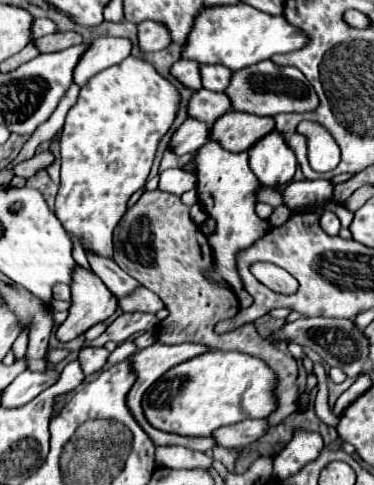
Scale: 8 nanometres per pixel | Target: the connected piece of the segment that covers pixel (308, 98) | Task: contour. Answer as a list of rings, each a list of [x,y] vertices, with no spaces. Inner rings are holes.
[[[272,60],[242,68],[234,72],[226,94],[232,100],[232,110],[256,114],[256,116],[276,116],[282,112],[308,112],[318,106],[318,96],[306,76],[292,66],[278,66]]]

